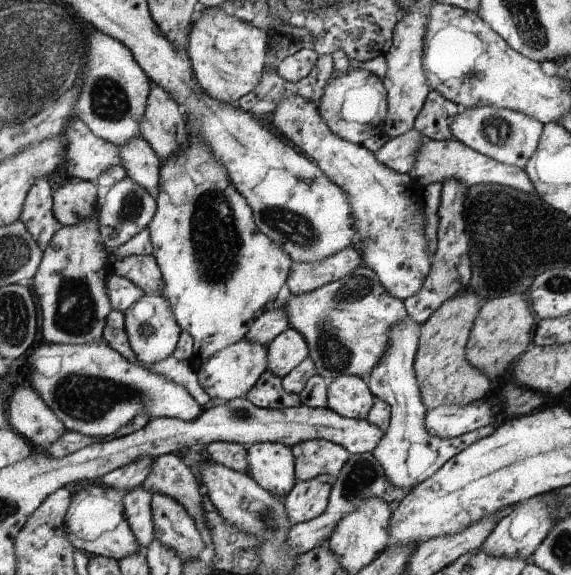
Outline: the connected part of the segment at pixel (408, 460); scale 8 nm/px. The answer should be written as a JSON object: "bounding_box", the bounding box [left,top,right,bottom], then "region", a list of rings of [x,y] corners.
{"bounding_box":[367,316,497,489],"region":[[[408,316],[403,323],[394,327],[387,356],[367,377],[370,390],[379,399],[387,401],[392,409],[390,428],[373,454],[382,463],[386,478],[395,487],[405,489],[413,489],[429,478],[435,477],[435,474],[449,459],[457,457],[469,446],[489,437],[497,430],[496,426],[492,424],[471,432],[471,434],[447,439],[432,436],[428,432],[425,424],[427,406],[418,384],[418,374],[415,371],[415,360],[420,342],[420,336],[417,336],[417,324]]]}

